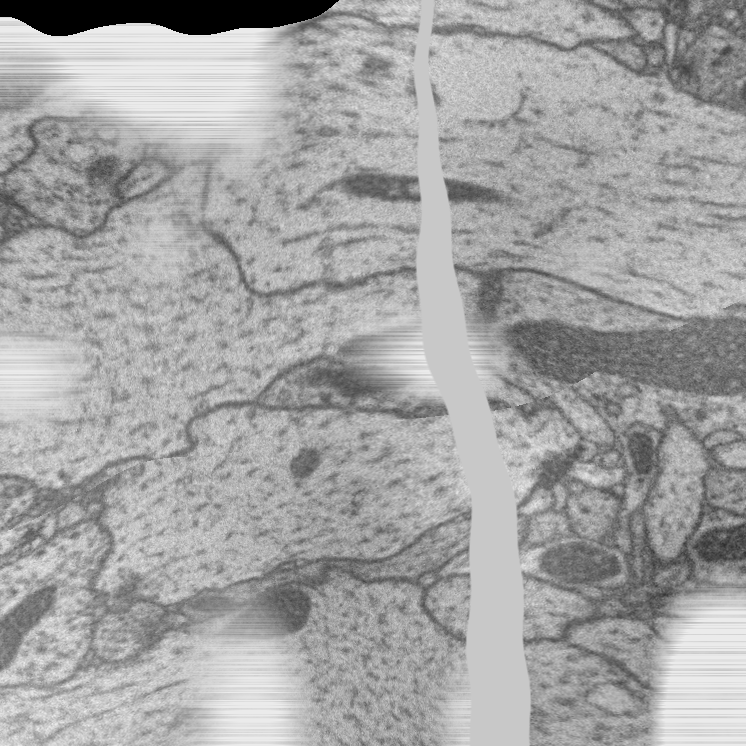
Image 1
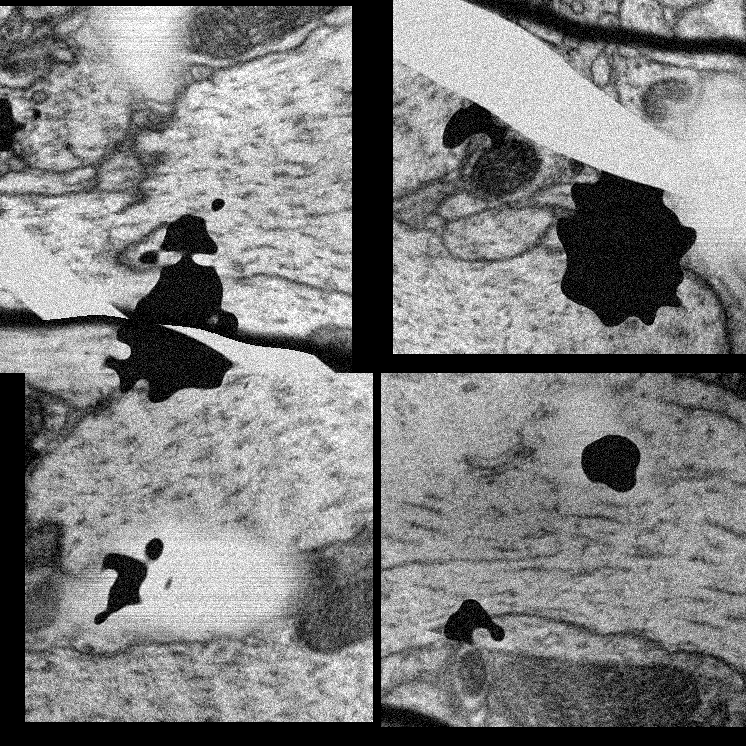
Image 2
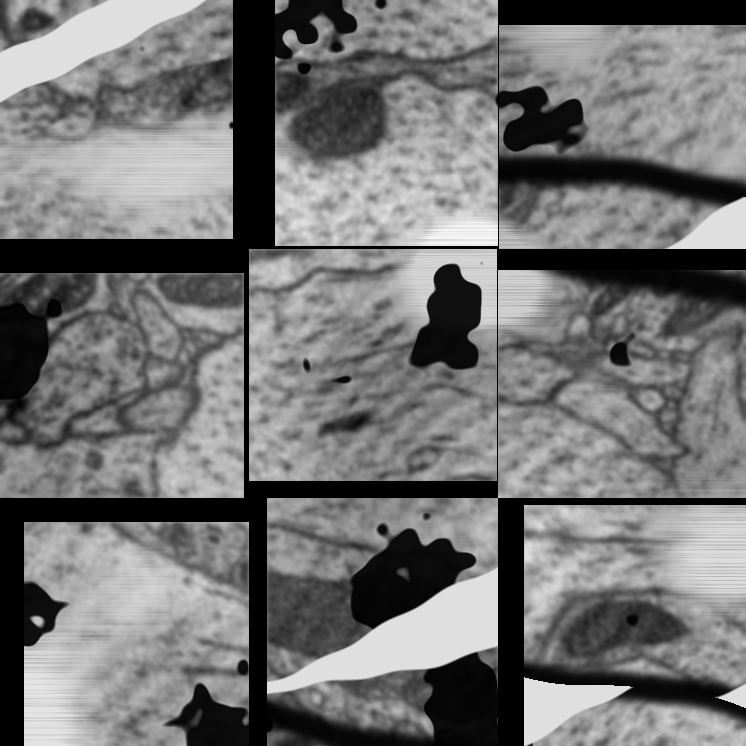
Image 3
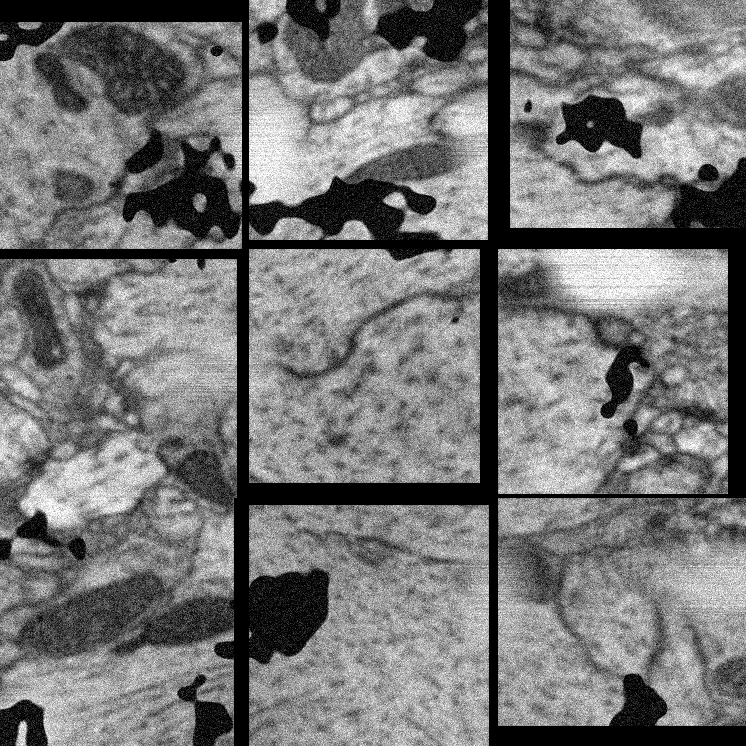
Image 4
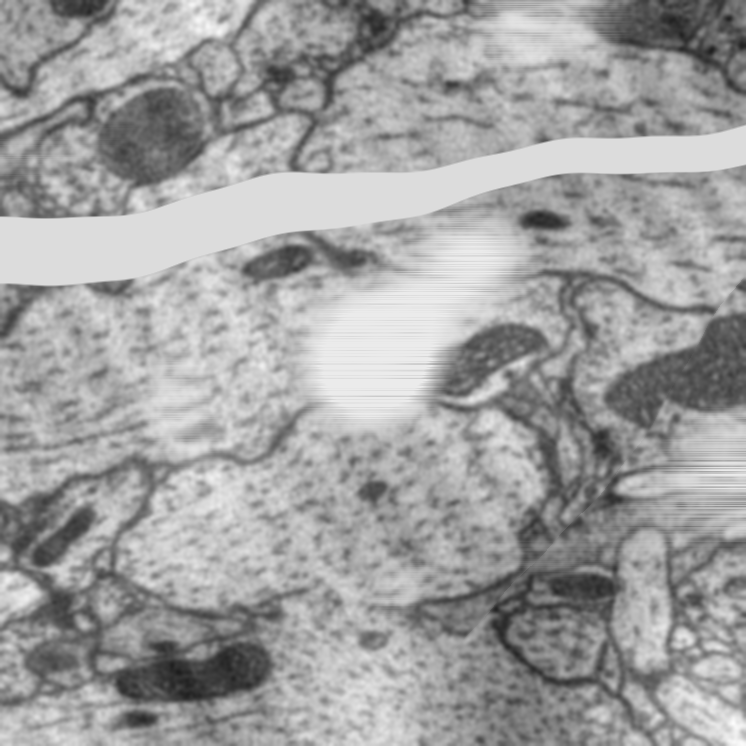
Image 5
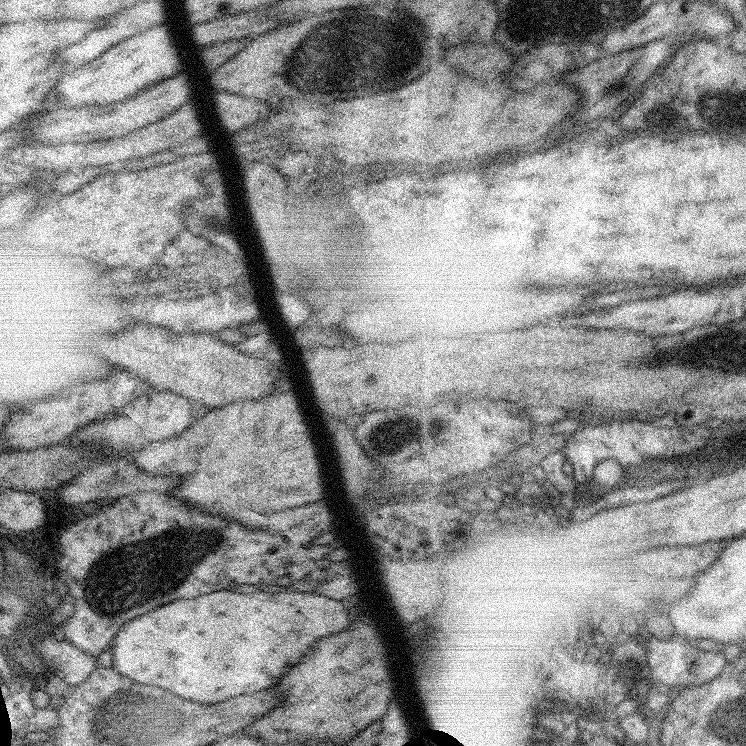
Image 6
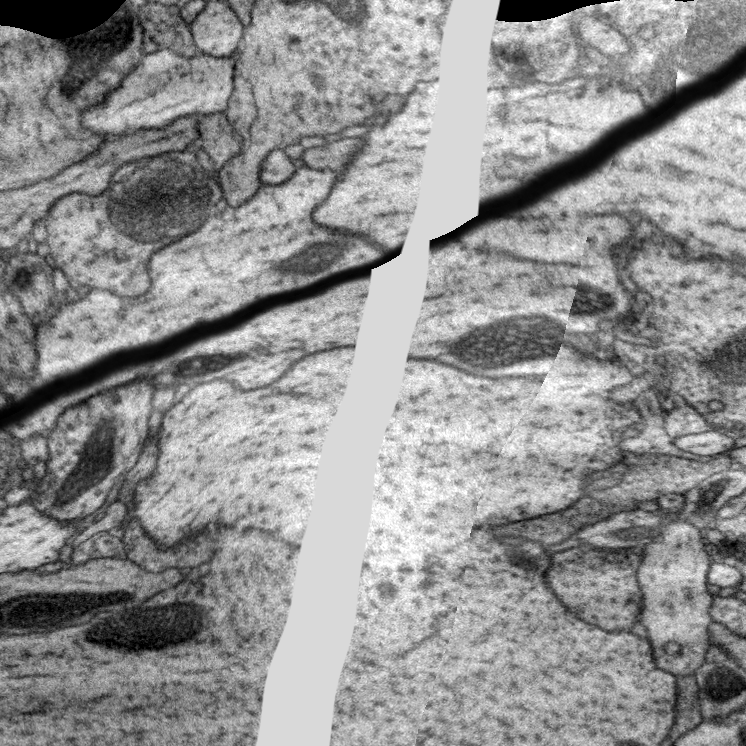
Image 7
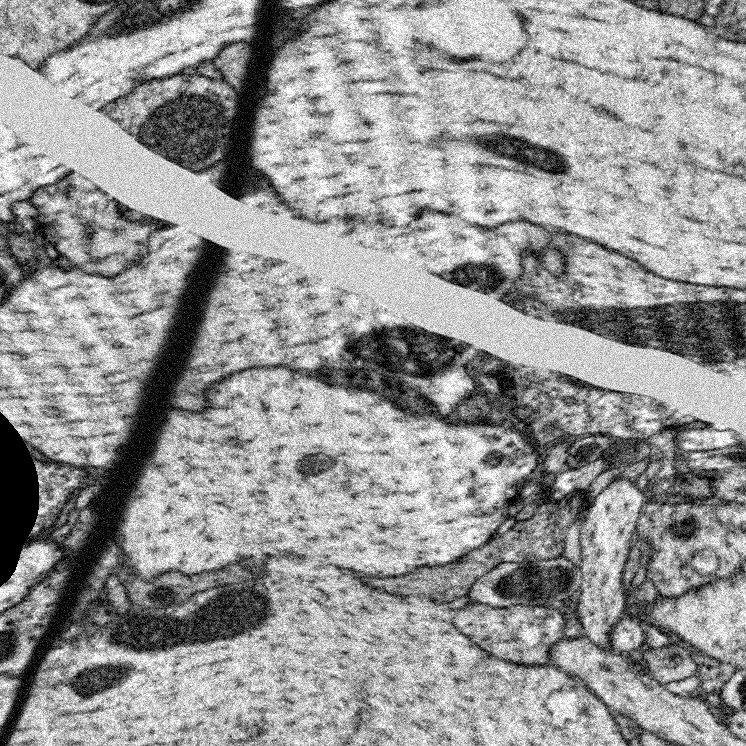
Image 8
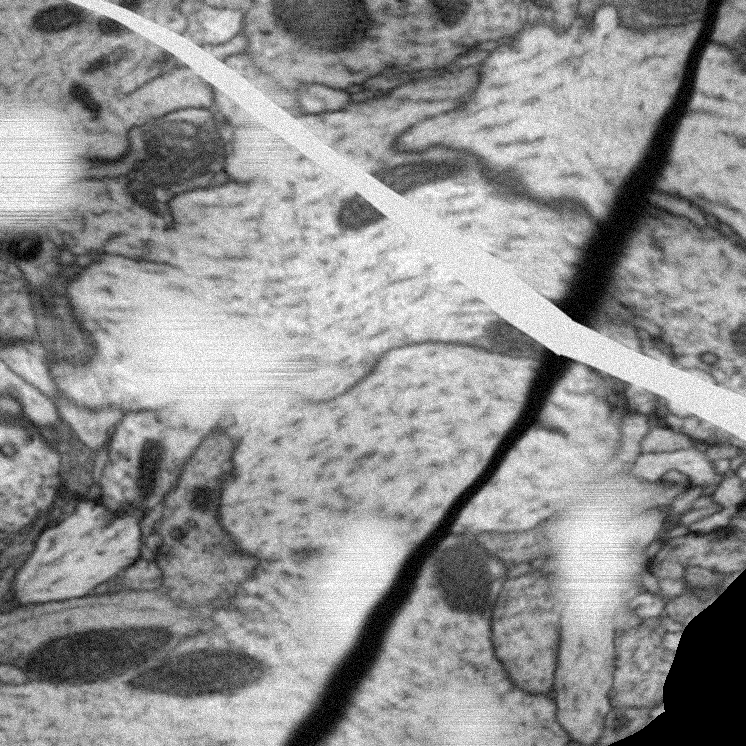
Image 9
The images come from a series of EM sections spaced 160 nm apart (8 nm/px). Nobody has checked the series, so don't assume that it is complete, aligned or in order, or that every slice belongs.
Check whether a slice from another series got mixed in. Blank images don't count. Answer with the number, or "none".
6

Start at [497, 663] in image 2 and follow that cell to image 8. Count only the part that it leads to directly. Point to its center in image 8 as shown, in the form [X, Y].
[670, 341]

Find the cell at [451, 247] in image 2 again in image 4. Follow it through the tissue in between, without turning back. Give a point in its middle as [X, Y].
[609, 594]

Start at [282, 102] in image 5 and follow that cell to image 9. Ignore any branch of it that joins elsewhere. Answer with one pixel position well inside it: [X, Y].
[456, 84]

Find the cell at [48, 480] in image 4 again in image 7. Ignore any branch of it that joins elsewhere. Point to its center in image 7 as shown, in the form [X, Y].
[14, 541]

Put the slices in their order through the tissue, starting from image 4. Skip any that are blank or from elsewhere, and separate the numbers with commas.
4, 9, 7, 5, 8, 1, 3, 2

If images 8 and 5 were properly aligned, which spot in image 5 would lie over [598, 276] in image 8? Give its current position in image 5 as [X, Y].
[592, 321]

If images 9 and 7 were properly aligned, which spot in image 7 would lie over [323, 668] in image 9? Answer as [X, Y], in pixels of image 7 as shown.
[238, 614]

